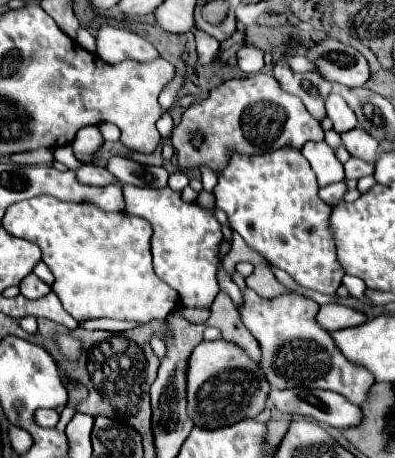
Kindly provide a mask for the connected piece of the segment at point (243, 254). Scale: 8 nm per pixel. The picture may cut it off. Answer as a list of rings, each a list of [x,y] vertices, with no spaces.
[[[234,233],[232,249],[230,249],[230,253],[228,253],[228,255],[224,255],[222,265],[224,265],[226,273],[228,273],[228,275],[232,275],[237,263],[248,262],[248,259],[260,259],[260,261],[262,261],[262,257],[263,256],[254,251],[254,249],[251,249],[246,245],[246,243],[244,243],[244,239],[242,239],[238,233]]]

